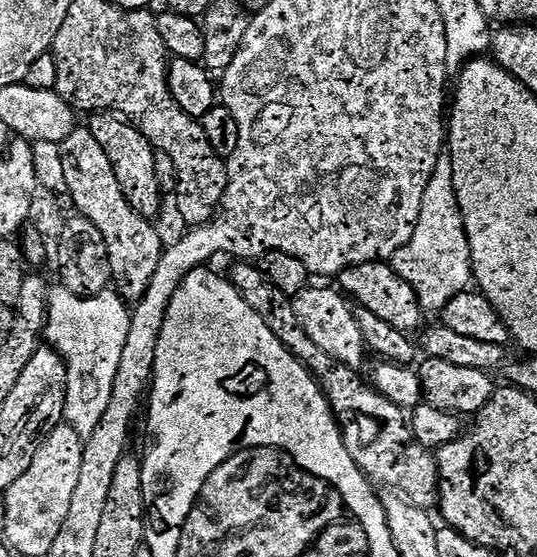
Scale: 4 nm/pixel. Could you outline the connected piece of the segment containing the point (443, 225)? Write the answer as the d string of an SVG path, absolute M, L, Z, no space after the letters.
M438 159L431 181L427 181L427 193L423 193L423 205L419 213L419 225L403 249L393 254L391 265L411 285L422 312L440 313L459 293L470 286L473 279L473 254L465 232L465 219L457 200L453 184L453 160Z

